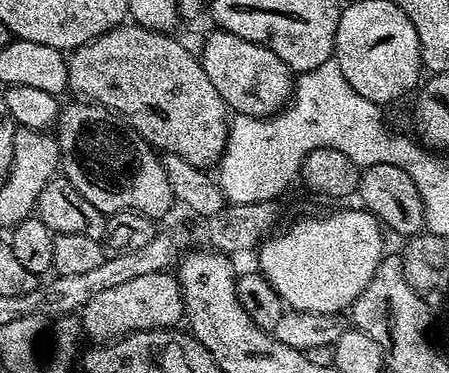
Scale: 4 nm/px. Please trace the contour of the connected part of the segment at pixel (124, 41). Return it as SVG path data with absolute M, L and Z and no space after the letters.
M121 25L107 31L67 56L68 87L80 94L77 96L101 103L117 116L125 115L128 118L127 126L138 132L157 152L176 155L191 167L212 169L219 164L228 145L230 109L222 97L218 97L218 89L214 89L210 77L206 77L206 69L199 58L172 38L176 37L139 25Z

